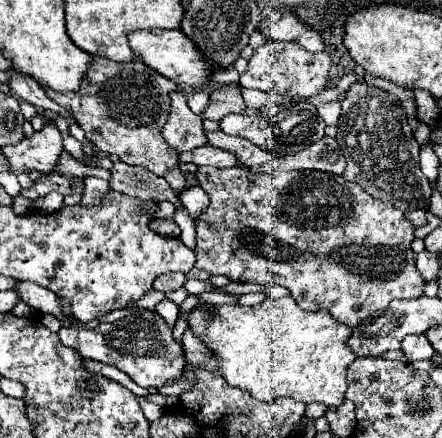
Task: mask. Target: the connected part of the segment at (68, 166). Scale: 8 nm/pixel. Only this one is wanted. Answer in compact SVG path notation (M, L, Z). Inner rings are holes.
M64 152L64 156L60 158L56 170L64 176L76 176L76 178L84 178L84 176L93 176L109 181L110 173L101 167L89 167L76 162L68 152Z

